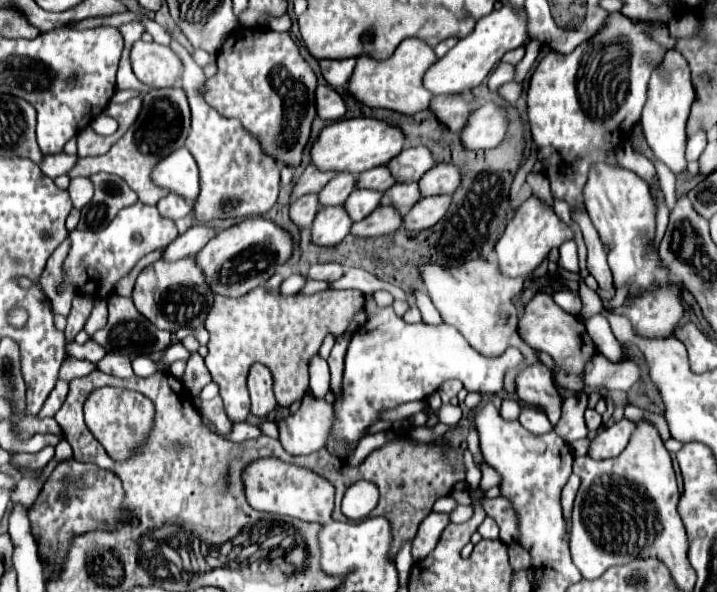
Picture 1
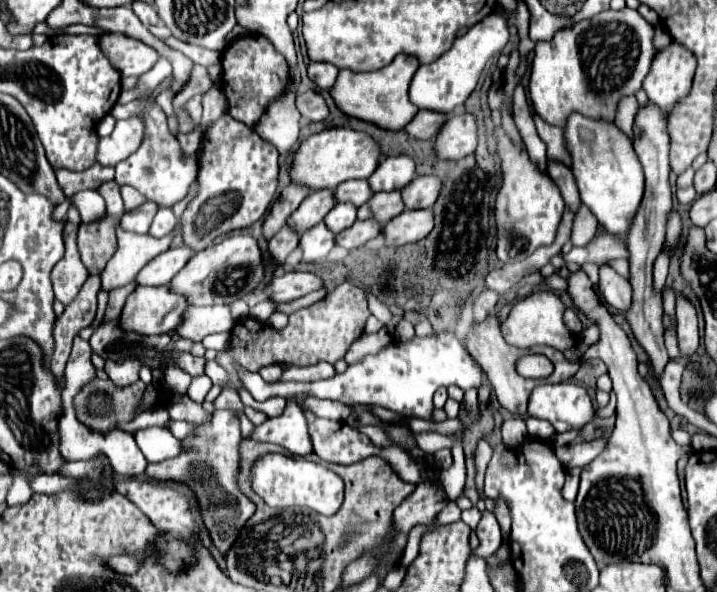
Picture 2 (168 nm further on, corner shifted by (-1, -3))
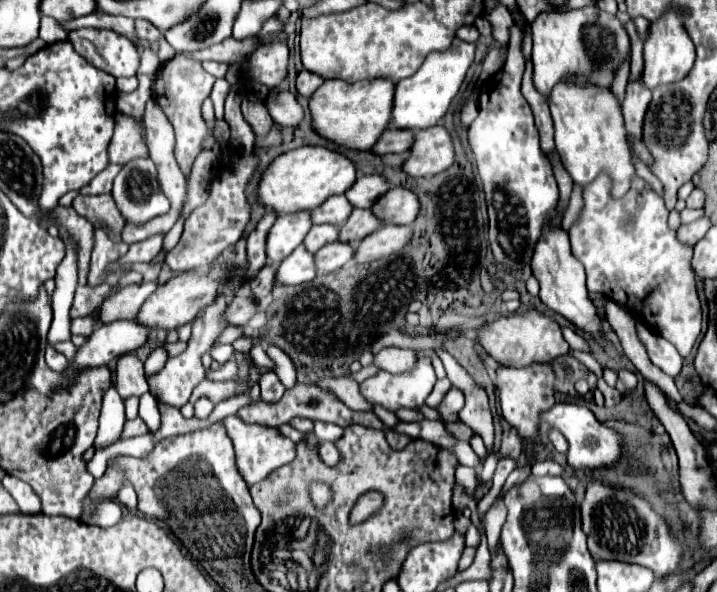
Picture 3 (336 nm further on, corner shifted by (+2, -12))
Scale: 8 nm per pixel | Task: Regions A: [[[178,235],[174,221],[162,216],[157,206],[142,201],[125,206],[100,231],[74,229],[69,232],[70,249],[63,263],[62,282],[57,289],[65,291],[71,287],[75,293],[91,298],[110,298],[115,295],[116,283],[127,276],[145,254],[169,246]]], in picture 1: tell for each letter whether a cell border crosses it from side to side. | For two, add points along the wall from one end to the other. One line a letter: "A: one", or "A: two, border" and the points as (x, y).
A: one

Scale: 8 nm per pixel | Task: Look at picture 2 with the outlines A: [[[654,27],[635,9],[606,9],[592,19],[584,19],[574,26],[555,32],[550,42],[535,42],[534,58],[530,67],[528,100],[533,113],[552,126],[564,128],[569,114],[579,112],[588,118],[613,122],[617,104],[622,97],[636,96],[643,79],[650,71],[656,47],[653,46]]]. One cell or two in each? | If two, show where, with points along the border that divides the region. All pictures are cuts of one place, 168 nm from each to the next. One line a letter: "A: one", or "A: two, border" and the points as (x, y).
A: one

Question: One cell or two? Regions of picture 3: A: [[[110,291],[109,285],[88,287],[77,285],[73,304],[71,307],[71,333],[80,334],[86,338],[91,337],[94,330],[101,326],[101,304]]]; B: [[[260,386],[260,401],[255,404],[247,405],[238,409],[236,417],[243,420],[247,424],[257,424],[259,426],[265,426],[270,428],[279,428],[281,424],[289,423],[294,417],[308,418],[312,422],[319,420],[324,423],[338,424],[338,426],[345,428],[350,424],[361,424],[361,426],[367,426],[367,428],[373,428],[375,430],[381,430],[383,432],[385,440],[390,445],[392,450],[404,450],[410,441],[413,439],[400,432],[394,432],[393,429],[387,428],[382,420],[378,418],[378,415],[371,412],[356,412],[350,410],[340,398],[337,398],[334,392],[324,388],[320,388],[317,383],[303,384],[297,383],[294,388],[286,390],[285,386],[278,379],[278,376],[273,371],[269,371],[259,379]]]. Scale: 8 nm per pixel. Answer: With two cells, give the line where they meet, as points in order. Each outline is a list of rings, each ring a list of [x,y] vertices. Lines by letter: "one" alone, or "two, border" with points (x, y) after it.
A: two, border (100, 306), (98, 305), (83, 316), (73, 317)
B: two, border (286, 390), (276, 401), (260, 400)

